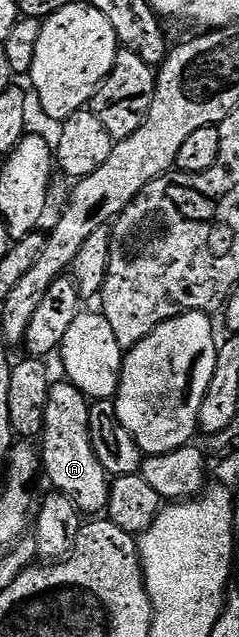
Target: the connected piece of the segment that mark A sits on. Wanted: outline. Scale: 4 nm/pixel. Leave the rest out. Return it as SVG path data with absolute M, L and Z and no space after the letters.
M67 380L54 381L49 387L47 396L47 412L45 413L45 450L43 446L43 474L49 477L49 482L58 494L68 496L77 509L85 516L97 516L106 509L109 504L110 475L106 474L103 464L99 464L99 456L95 456L95 448L91 444L91 432L89 431L89 407L90 399L85 397L79 388L75 388Z

